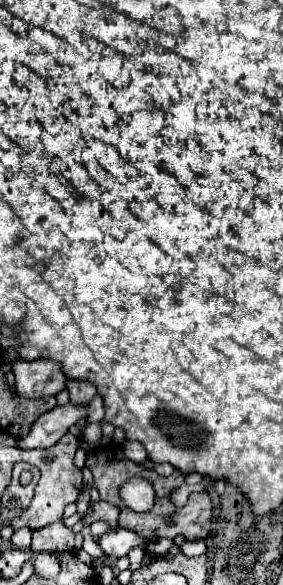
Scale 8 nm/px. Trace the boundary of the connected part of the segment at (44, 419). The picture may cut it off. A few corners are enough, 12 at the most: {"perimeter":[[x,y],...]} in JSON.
{"perimeter":[[56,406],[44,412],[16,448],[50,448],[86,406]]}

